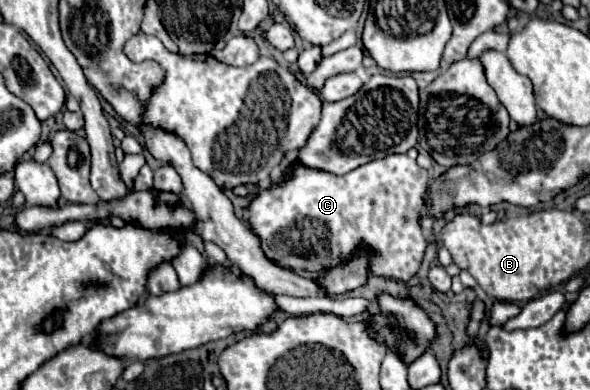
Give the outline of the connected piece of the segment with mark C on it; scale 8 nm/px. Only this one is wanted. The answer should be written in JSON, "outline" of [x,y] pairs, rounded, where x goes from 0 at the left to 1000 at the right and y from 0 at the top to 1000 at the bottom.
{"outline":[[[658,397],[610,423],[586,449],[566,449],[549,444],[546,433],[522,433],[498,403],[481,413],[475,433],[485,444],[481,459],[454,479],[437,479],[431,510],[417,531],[424,587],[441,613],[441,633],[458,669],[468,669],[468,679],[481,690],[512,690],[542,710],[556,690],[590,669],[590,659],[603,654],[614,633],[624,649],[631,710],[675,715],[688,726],[708,700],[722,644],[712,556],[725,500],[725,444],[708,428],[702,408],[692,397]]]}

